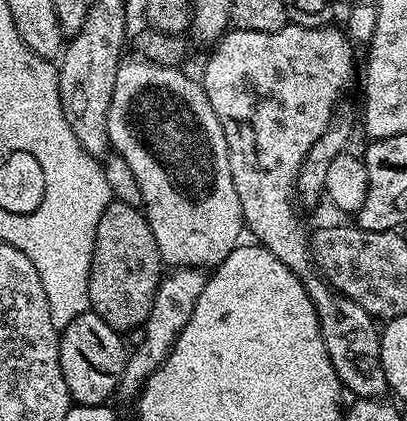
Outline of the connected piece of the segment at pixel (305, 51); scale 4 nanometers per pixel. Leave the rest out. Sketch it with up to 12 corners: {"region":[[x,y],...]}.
{"region":[[338,26],[231,29],[203,67],[246,230],[303,282],[340,384],[380,328],[311,256],[303,159],[355,79]]}

